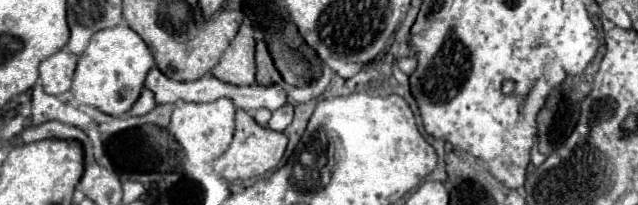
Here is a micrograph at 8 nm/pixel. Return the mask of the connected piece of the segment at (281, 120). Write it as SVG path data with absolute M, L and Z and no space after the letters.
M286 104L272 114L272 118L268 122L268 128L276 130L276 132L284 132L286 126L292 122L292 118L294 118L294 108L290 104Z

